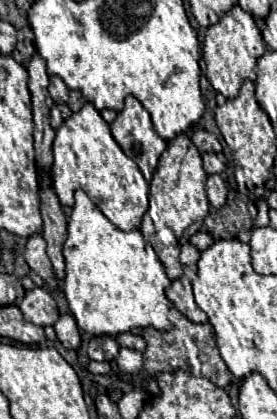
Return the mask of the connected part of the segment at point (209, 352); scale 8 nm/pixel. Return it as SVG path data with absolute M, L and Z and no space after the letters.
M177 308L169 310L169 322L173 324L173 328L167 332L155 330L151 326L143 330L143 338L147 342L147 350L143 352L143 362L145 362L147 374L155 376L159 372L173 372L177 368L185 368L185 370L193 372L195 376L209 378L209 380L213 380L213 384L225 388L231 380L231 372L229 372L227 364L223 362L219 348L215 344L213 326L209 322L207 324L193 324Z

